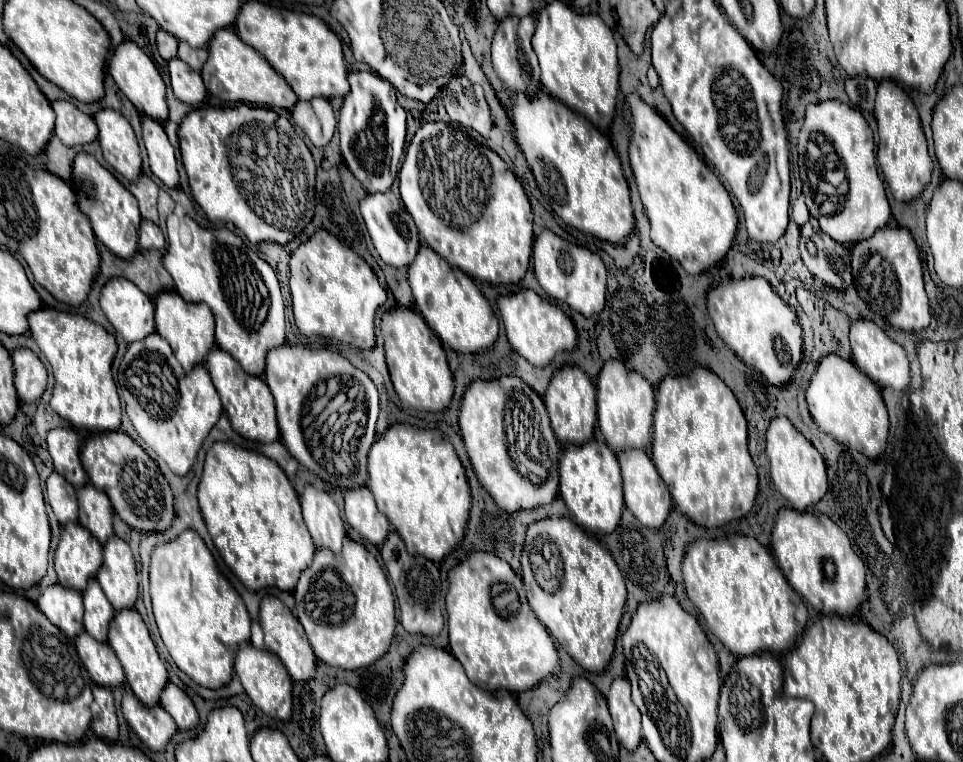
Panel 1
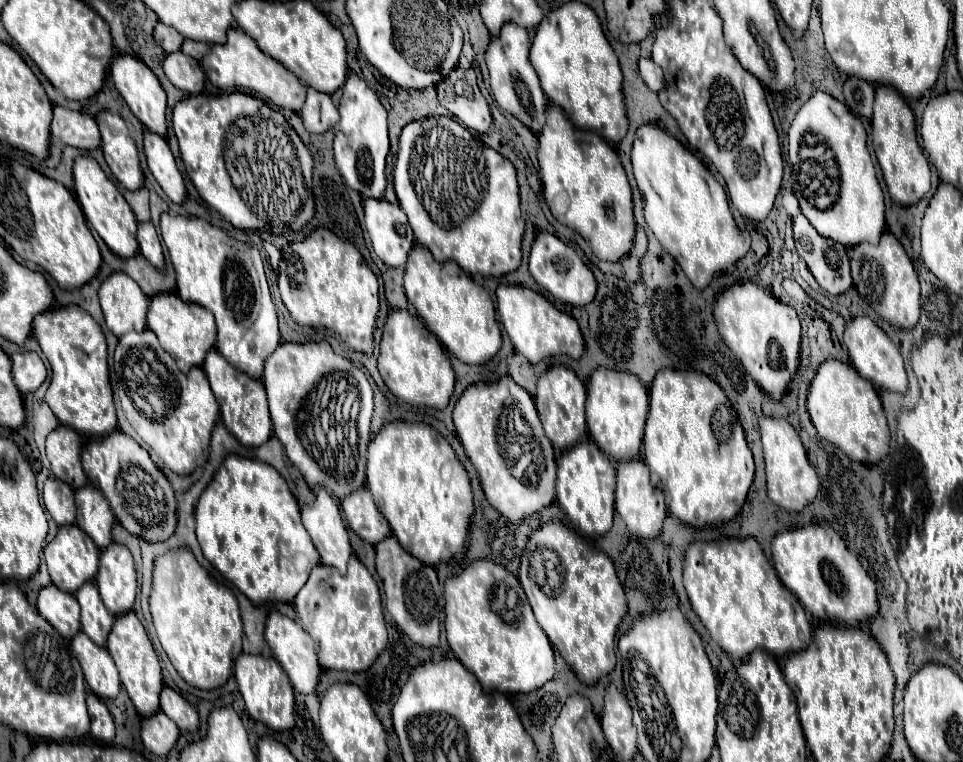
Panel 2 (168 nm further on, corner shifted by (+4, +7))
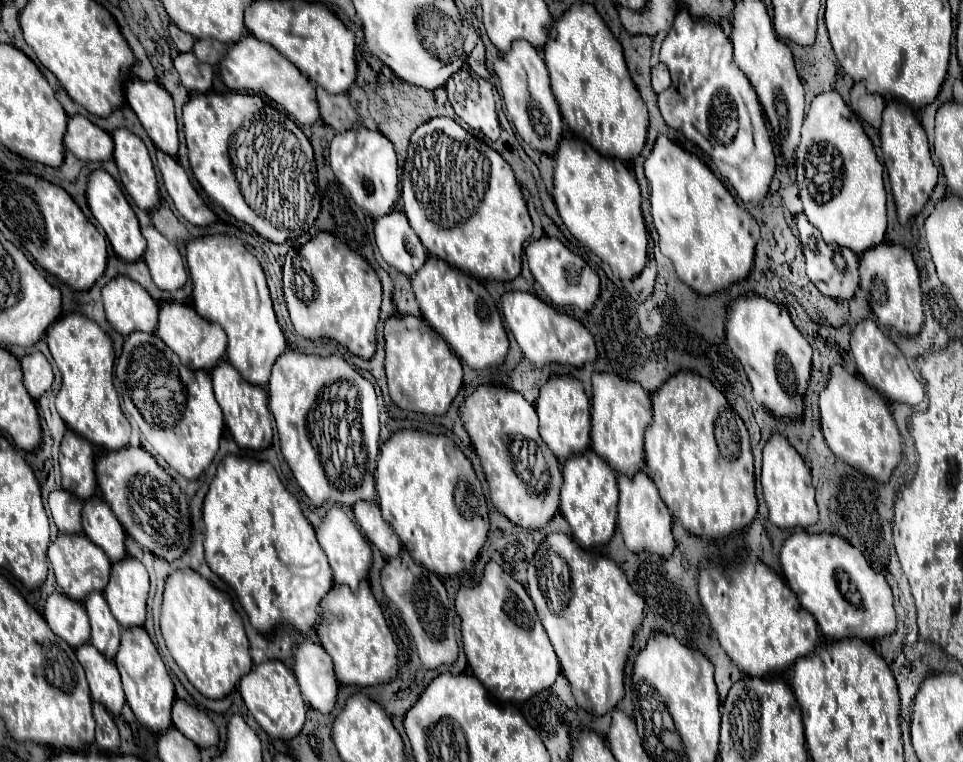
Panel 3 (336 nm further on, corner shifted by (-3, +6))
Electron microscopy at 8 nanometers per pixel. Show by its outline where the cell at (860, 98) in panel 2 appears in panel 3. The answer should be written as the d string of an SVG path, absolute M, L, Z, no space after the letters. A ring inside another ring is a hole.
M856 83L850 93L850 105L852 111L858 115L858 119L872 125L874 129L880 127L882 111L886 107L886 101L880 95L870 95L866 93L866 87L862 83Z

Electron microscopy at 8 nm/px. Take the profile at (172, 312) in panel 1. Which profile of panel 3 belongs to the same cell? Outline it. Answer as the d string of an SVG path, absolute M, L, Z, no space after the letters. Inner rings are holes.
M162 303L158 315L158 337L180 357L182 365L192 371L210 371L218 361L226 357L226 333L220 325L210 325L210 321L198 317L198 313L184 303Z

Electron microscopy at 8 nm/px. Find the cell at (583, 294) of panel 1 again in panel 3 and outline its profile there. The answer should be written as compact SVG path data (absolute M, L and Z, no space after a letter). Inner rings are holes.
M540 237L538 241L532 241L526 249L530 271L536 279L536 283L542 287L546 297L554 305L572 305L582 311L590 311L594 301L598 299L598 289L600 289L600 279L596 271L584 263L578 255L574 255L570 249L566 249L556 237Z

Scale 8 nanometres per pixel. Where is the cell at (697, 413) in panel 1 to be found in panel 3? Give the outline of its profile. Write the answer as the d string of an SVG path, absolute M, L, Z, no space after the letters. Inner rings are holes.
M678 371L652 395L654 419L646 429L646 471L670 513L698 537L720 539L746 529L756 513L754 461L744 421L704 377Z

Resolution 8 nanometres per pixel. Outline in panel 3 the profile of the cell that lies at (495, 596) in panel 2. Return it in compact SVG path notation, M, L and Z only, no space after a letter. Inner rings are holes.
M494 561L486 565L484 577L474 587L462 587L456 595L462 619L462 643L474 677L494 699L528 701L550 687L560 675L560 663L546 637L526 589Z

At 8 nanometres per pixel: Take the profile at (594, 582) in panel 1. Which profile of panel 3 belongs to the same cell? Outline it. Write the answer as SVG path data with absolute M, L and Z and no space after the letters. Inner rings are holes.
M552 533L544 539L542 547L544 551L536 551L528 567L528 595L532 597L536 613L552 641L562 675L568 679L576 703L588 713L606 715L624 697L624 667L634 635L644 619L644 601L634 593L628 577L614 561L604 563L604 557L594 559L568 535Z

